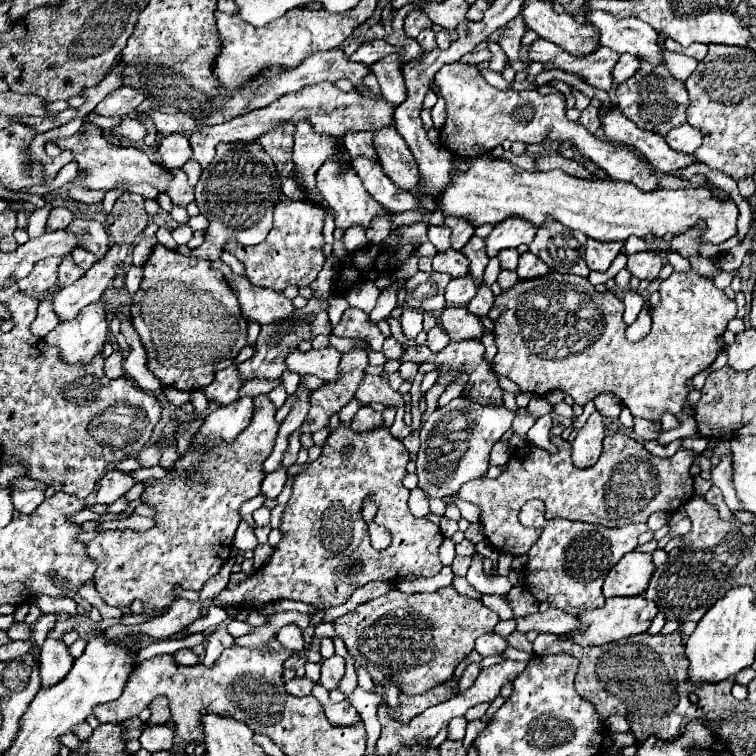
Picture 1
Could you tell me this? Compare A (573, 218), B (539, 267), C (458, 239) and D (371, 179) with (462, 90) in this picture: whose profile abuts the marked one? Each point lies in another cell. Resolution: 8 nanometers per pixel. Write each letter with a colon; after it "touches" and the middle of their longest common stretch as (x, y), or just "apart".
A: touches (634, 184)
B: apart
C: apart
D: apart

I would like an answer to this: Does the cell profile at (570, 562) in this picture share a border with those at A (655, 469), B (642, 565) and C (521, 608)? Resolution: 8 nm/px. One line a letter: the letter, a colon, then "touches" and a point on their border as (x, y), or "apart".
A: touches (595, 523)
B: touches (610, 570)
C: touches (531, 593)

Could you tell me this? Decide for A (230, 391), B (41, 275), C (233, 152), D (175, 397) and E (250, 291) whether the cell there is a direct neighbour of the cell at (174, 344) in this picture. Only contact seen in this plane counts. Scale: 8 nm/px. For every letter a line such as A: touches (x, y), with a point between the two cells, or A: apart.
A: touches (210, 382)
B: apart
C: touches (201, 258)
D: touches (177, 388)
E: touches (238, 302)

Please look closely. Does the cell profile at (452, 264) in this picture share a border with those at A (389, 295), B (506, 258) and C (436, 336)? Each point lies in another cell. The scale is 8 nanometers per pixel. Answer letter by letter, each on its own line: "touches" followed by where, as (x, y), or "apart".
A: apart
B: apart
C: apart

